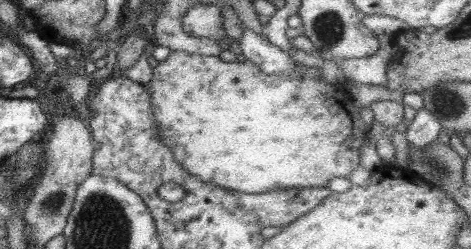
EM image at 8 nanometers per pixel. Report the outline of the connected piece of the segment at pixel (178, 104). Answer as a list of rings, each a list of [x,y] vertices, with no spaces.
[[[170,50],[169,55],[160,61],[152,69],[152,77],[143,85],[146,92],[150,94],[150,106],[152,116],[156,120],[158,135],[164,146],[170,148],[174,154],[176,164],[184,168],[190,176],[216,184],[228,192],[244,192],[245,194],[263,194],[270,190],[286,187],[296,188],[316,188],[328,186],[328,181],[332,178],[348,178],[353,170],[358,166],[360,160],[360,147],[366,143],[368,127],[359,118],[358,111],[353,111],[351,100],[345,91],[343,83],[339,81],[328,82],[324,79],[320,68],[308,67],[296,62],[294,63],[294,76],[284,76],[284,74],[262,74],[256,64],[248,60],[240,59],[234,62],[223,62],[216,56],[200,56],[198,54],[186,54],[180,50]]]

